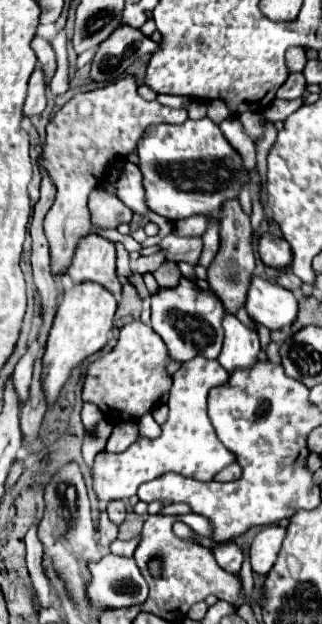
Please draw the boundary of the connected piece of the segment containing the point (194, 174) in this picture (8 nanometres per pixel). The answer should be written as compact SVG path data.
M208 117L200 121L188 119L182 125L148 125L138 143L138 159L138 167L144 175L148 207L170 221L188 219L192 215L218 215L224 201L238 197L240 189L246 183L252 183L252 173L242 167L242 155L238 155L238 151L222 135L220 127Z

